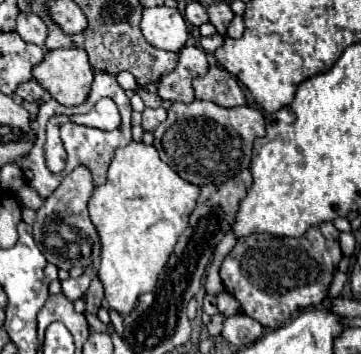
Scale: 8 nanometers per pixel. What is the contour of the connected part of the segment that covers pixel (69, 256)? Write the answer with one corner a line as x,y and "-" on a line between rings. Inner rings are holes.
77,166
73,172
69,172
61,186
45,200
45,204
37,210
37,218
33,224
33,238
37,246
41,246
41,252
45,258
55,264
57,268
71,270
73,266
91,266
93,260
97,260
97,252
101,248
99,234
89,220
87,214
87,202
93,192
93,178
91,170
87,166

